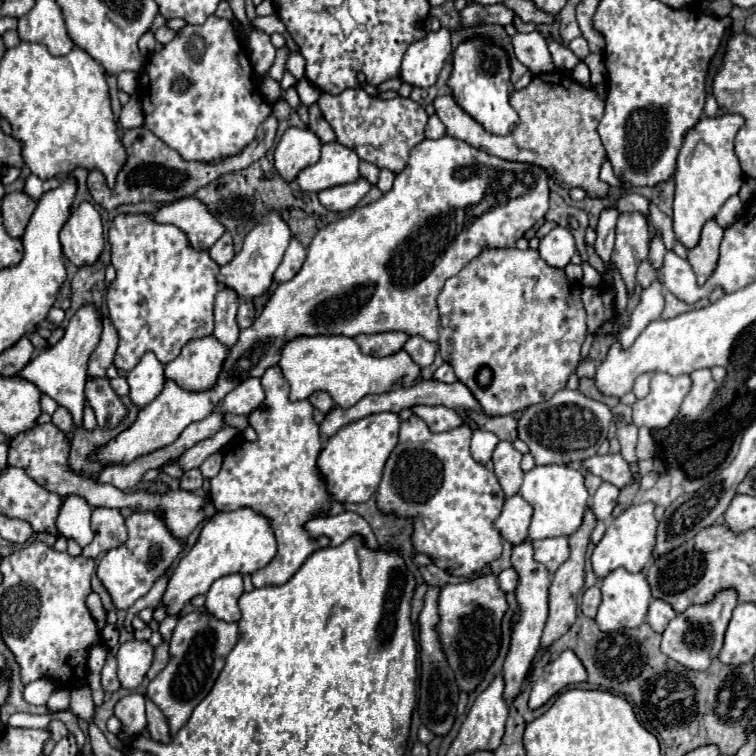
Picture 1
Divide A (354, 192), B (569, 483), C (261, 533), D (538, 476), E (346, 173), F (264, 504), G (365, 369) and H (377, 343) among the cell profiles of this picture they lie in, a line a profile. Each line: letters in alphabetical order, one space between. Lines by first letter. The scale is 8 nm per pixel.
A
B D
C
E
F
G
H

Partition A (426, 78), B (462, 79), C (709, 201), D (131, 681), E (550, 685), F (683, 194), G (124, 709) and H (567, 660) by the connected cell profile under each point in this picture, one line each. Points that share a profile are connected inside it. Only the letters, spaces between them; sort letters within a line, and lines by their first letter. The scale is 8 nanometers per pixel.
A
B
C F
D
E H
G

